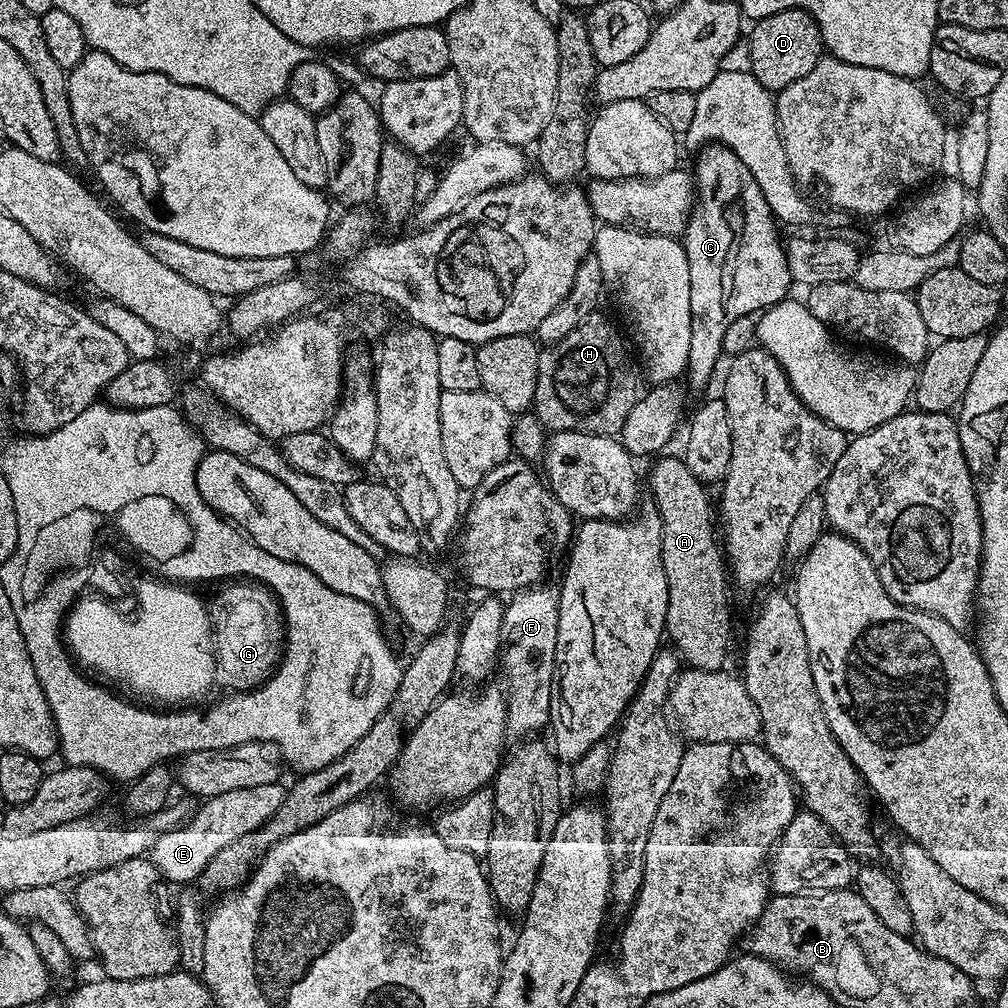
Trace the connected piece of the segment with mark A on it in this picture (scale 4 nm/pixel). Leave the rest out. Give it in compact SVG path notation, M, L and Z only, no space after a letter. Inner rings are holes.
M664 454L652 468L652 473L648 476L648 488L652 491L651 503L654 505L656 513L660 516L662 530L660 531L660 545L662 546L662 570L666 570L666 586L668 587L668 605L666 606L666 622L664 630L667 639L673 640L675 651L682 657L683 663L688 668L697 668L707 672L718 672L725 667L724 659L728 656L728 643L732 640L732 612L728 609L728 584L730 588L730 576L726 571L726 556L722 551L721 541L718 539L718 524L714 519L714 500L708 497L709 489L694 474L690 474L690 466L679 455L668 456Z

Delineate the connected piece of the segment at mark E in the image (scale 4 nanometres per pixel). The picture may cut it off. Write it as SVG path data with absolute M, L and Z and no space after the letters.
M277 782L266 786L250 786L246 790L229 790L227 794L207 797L196 813L189 815L186 822L163 832L152 847L150 859L164 879L176 884L188 884L199 881L202 870L230 842L238 842L242 834L258 830L282 806L286 795L283 783Z

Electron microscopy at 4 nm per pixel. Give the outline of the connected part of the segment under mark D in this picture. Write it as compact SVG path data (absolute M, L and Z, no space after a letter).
M791 8L775 12L769 16L759 17L755 21L752 33L747 33L748 64L751 74L762 82L773 94L780 92L790 82L798 82L798 78L806 78L814 66L825 55L826 49L822 42L822 34L818 30L818 22L806 10Z

